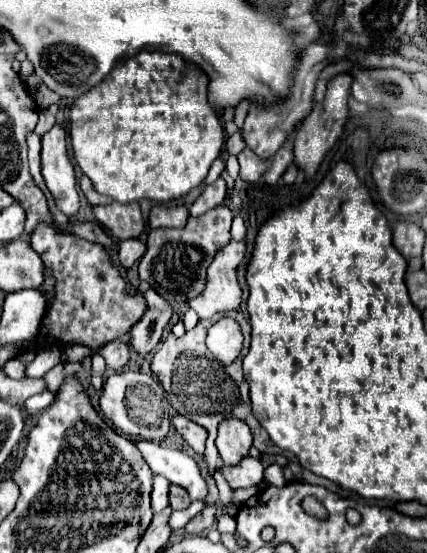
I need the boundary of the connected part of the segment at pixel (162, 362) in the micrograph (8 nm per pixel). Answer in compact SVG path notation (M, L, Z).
M212 317L212 319L200 319L198 325L194 329L190 329L184 337L174 337L174 333L168 333L168 337L160 343L158 351L152 357L150 369L152 373L160 379L172 407L188 417L190 421L202 425L208 431L208 441L206 441L206 451L204 451L204 461L208 465L208 473L214 471L216 463L218 463L218 455L214 449L214 439L216 439L216 431L220 421L228 419L228 417L236 417L242 419L244 423L248 423L252 435L254 435L254 447L260 453L280 453L280 449L270 441L268 433L262 429L262 425L256 421L256 417L250 411L250 391L248 391L248 383L242 375L242 357L238 357L232 365L222 365L218 361L214 361L212 353L206 349L206 331L218 321L220 317Z

